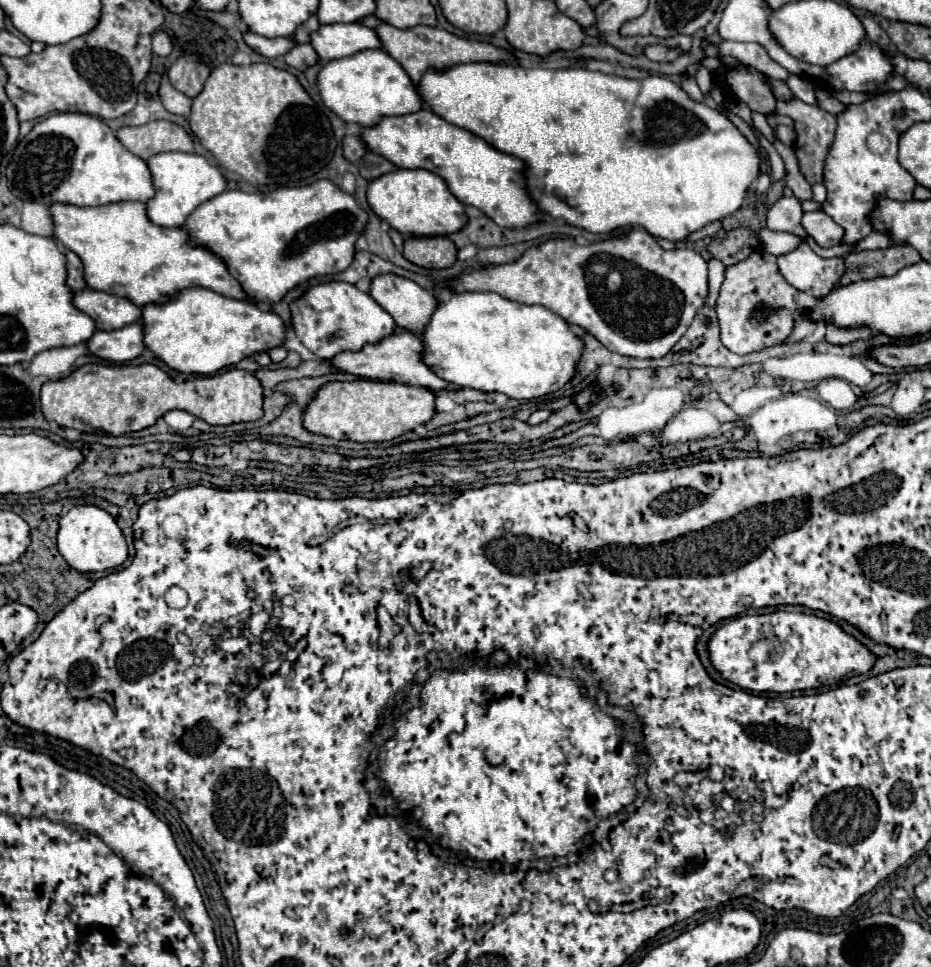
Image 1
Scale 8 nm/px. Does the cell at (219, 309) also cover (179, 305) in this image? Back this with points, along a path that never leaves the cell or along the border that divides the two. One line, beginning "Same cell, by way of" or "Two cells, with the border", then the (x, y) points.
Same cell, by way of (187, 321)

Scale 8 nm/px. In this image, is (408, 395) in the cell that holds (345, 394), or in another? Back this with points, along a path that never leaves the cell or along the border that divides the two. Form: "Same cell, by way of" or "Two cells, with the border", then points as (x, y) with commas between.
Same cell, by way of (377, 406)

